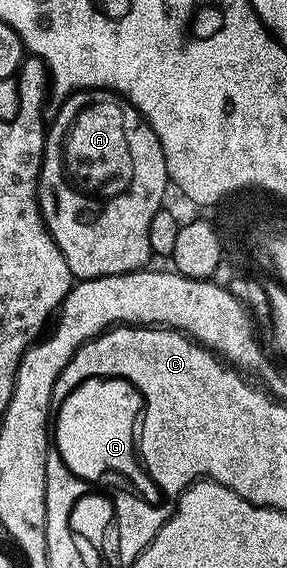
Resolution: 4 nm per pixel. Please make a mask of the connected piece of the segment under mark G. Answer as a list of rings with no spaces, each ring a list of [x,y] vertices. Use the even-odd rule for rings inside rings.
[[[90,374],[72,387],[64,402],[55,403],[52,411],[48,425],[51,446],[59,452],[59,462],[66,473],[78,484],[99,488],[107,477],[134,481],[145,476],[148,459],[140,435],[145,430],[148,409],[144,395],[140,395],[128,379]]]

